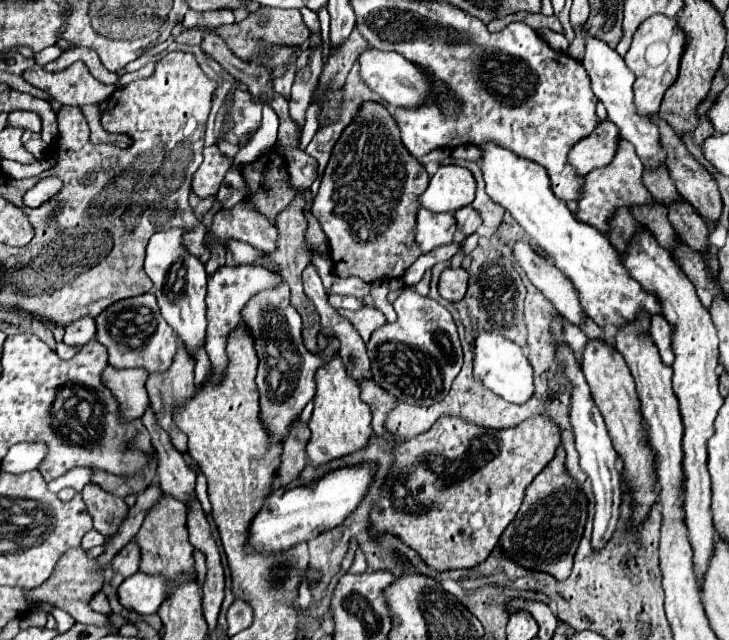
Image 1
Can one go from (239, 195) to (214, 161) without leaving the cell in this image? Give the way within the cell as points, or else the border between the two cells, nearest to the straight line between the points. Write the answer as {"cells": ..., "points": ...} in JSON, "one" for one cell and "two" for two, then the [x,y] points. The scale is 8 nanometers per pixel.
{"cells":"two","points":[[216,196],[216,194],[219,192],[219,187],[221,186],[221,183],[223,182],[225,175],[227,174],[227,171],[233,165]]}

